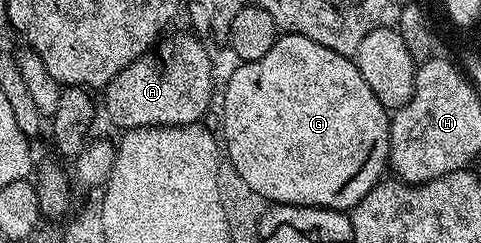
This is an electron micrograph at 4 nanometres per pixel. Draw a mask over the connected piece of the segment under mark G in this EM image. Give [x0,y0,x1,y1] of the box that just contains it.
[223,33,391,211]

